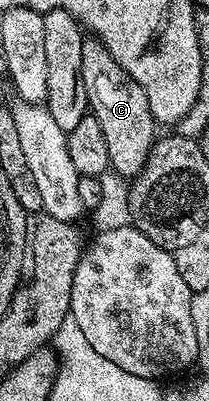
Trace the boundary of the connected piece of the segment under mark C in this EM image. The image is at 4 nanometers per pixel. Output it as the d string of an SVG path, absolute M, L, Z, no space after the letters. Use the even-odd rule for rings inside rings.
M95 37L85 38L82 45L82 73L80 76L82 85L86 85L88 110L102 125L102 135L106 137L106 149L111 170L113 172L116 170L120 175L129 175L129 177L139 175L150 157L152 144L158 138L158 132L156 132L158 124L150 113L150 101L146 101L146 93L124 72L122 65L118 65L118 61L114 61L114 57L106 49L104 42Z

